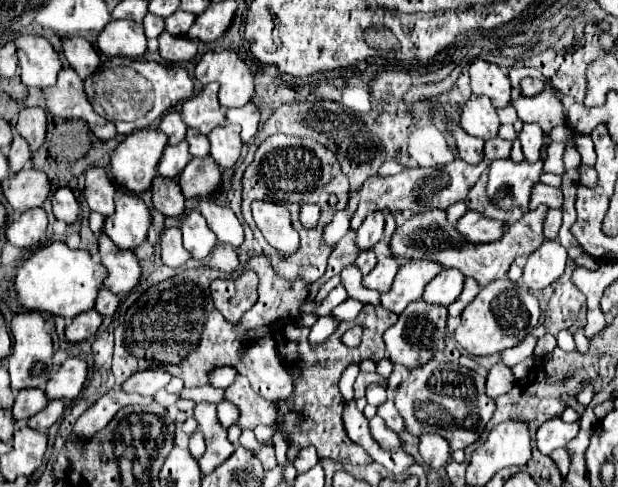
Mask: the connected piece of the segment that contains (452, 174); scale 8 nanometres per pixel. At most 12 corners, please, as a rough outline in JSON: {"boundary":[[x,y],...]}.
{"boundary":[[509,140],[485,142],[479,166],[455,158],[439,168],[369,176],[351,230],[389,208],[449,208],[467,198]]}

